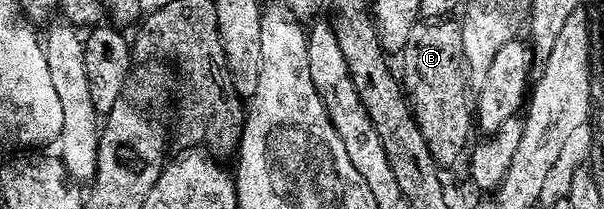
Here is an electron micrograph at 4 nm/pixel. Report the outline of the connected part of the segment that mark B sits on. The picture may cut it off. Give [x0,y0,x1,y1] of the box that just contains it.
[400,19,472,167]

